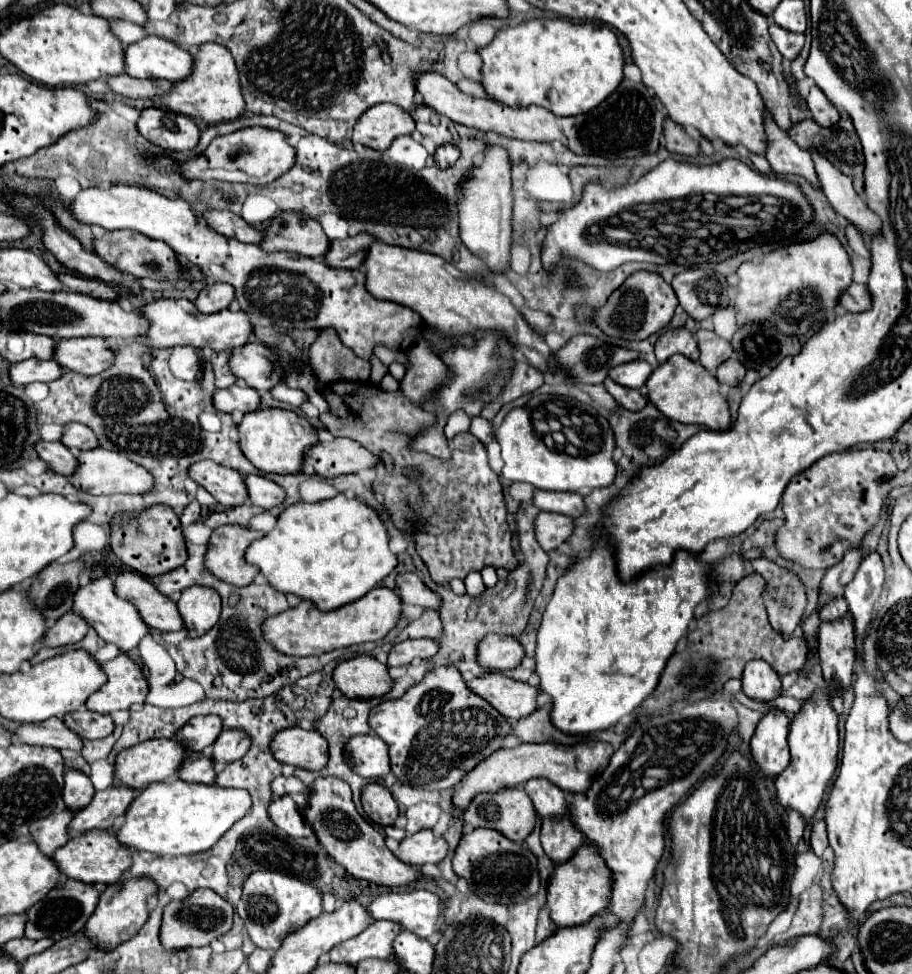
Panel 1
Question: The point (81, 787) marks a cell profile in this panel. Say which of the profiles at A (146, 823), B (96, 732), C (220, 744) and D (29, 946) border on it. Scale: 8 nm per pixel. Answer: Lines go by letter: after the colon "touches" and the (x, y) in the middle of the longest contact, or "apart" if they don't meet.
A: apart
B: apart
C: apart
D: apart

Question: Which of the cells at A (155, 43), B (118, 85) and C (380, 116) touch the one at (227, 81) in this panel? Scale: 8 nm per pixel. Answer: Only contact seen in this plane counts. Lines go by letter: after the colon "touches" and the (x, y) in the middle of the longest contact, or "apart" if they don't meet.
A: touches (190, 74)
B: touches (167, 93)
C: apart

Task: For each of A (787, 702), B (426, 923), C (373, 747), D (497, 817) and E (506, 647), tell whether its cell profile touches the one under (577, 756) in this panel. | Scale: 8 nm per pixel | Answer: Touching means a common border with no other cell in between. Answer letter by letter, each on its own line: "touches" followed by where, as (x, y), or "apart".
A: apart
B: apart
C: apart
D: touches (491, 791)
E: apart

